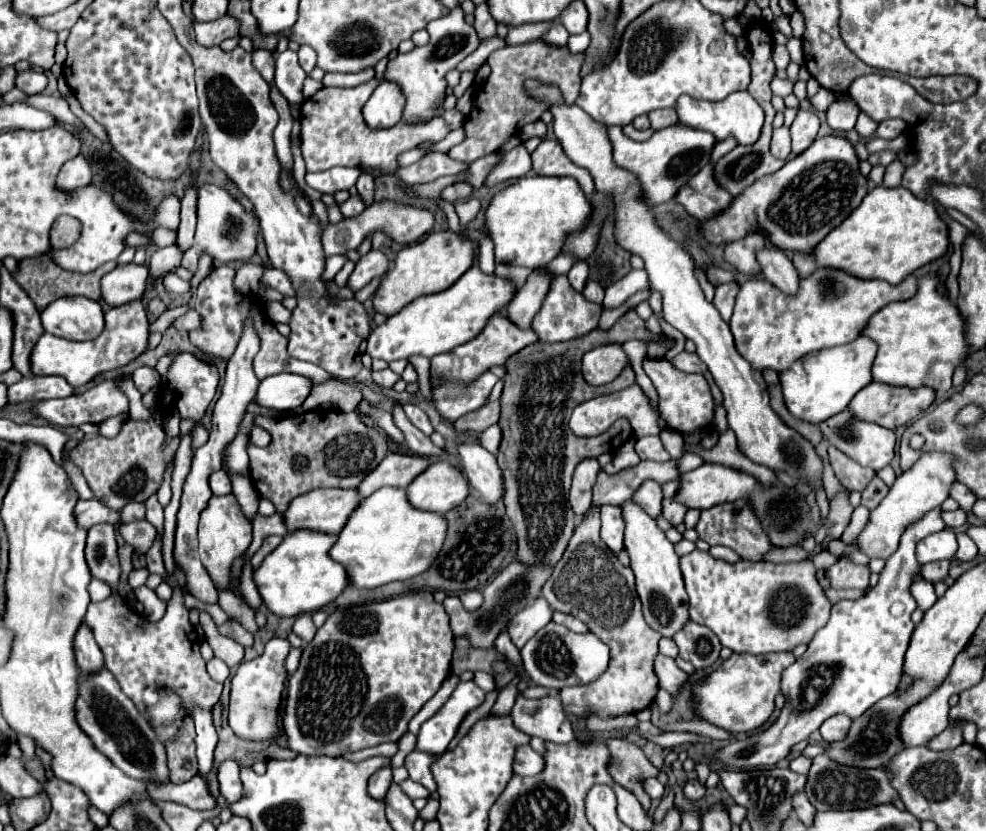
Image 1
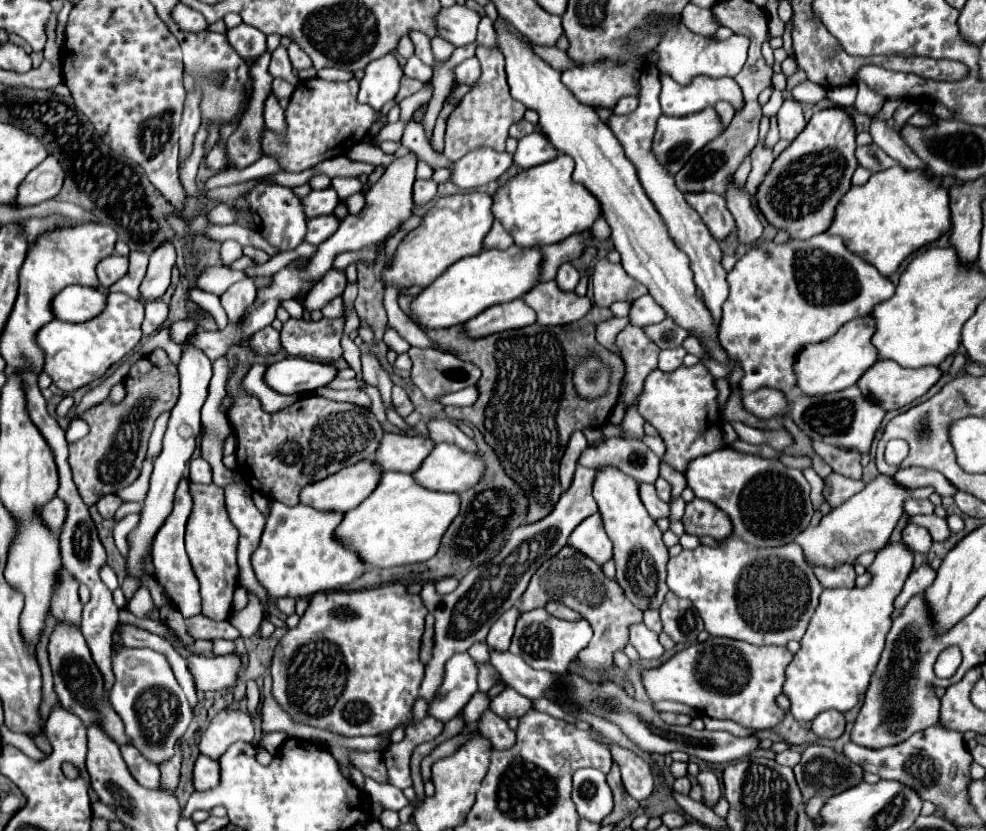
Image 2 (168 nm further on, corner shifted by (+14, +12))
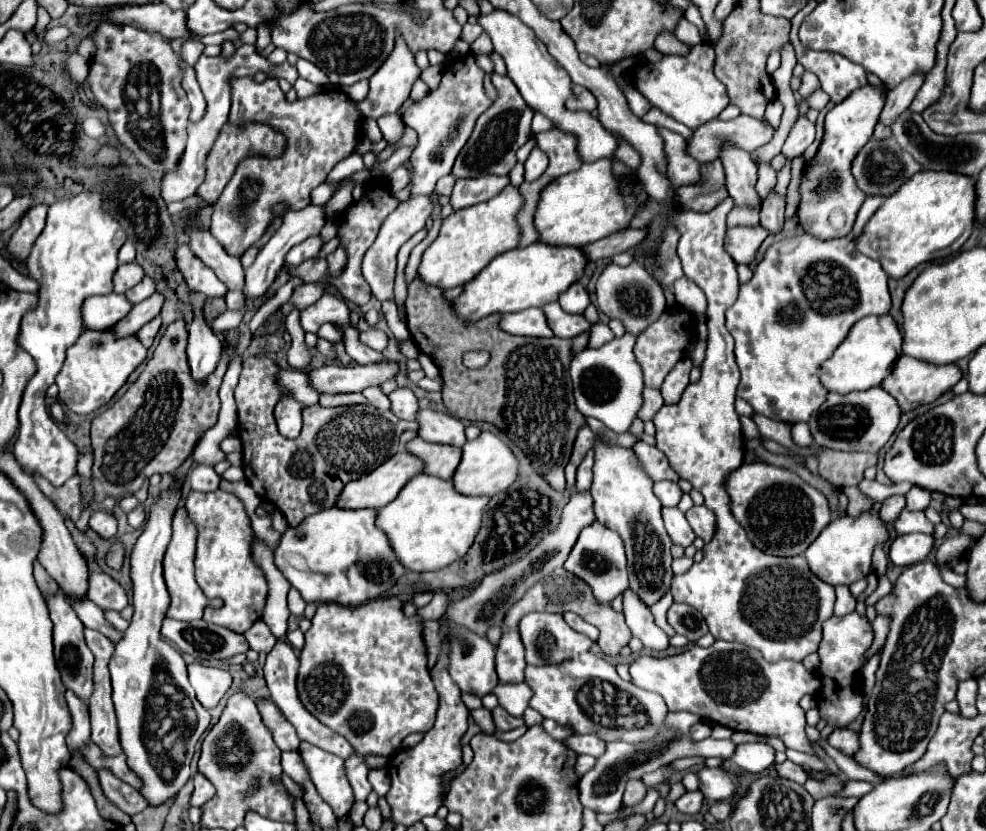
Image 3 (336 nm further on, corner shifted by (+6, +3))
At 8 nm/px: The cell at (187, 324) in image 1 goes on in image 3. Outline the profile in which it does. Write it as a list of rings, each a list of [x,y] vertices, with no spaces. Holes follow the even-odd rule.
[[[156,316],[154,320],[150,320],[148,324],[144,324],[138,332],[136,332],[136,336],[140,336],[140,342],[146,346],[146,348],[150,348],[152,346],[152,342],[154,342],[154,336],[158,334],[158,330],[160,330],[160,316]]]

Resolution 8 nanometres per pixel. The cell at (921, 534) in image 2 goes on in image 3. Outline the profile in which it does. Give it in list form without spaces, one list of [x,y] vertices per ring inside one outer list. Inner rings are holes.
[[[902,534],[896,536],[890,544],[888,558],[896,566],[910,566],[916,562],[922,562],[932,552],[934,540],[928,534]]]

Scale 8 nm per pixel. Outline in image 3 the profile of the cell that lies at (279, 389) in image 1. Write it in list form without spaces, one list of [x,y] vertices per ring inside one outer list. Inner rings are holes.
[[[382,360],[380,364],[352,364],[352,366],[322,366],[310,370],[310,382],[320,394],[340,394],[340,392],[362,392],[368,386],[380,386],[386,380],[394,380],[398,374],[398,364]]]

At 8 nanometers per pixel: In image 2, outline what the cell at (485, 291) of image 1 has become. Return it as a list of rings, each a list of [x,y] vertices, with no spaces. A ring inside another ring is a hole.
[[[512,245],[508,251],[490,249],[472,257],[464,257],[456,261],[452,267],[448,267],[444,275],[440,275],[436,281],[424,287],[424,291],[410,301],[408,317],[412,323],[426,329],[462,325],[468,319],[482,313],[486,307],[514,301],[528,293],[538,281],[540,261],[542,255],[538,249],[520,249],[516,245]]]

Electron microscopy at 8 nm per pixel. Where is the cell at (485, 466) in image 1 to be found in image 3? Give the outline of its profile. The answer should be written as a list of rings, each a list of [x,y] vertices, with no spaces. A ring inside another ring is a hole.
[[[432,408],[418,410],[418,436],[436,442],[436,444],[450,444],[450,446],[464,446],[464,424],[452,414],[436,412]]]

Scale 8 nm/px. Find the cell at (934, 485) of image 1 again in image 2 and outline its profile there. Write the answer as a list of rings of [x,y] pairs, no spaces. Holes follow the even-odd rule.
[[[878,475],[860,493],[852,495],[840,507],[832,509],[826,517],[822,517],[822,521],[816,527],[806,527],[796,537],[796,543],[804,549],[804,555],[812,565],[836,567],[840,563],[854,563],[858,555],[866,551],[880,551],[888,543],[896,523],[904,513],[904,499],[928,499],[934,492],[933,487],[906,489],[900,487],[900,483],[896,483],[894,477]]]

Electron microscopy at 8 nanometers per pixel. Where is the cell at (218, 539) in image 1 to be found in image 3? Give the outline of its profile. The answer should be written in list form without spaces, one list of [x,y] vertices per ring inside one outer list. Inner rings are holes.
[[[192,490],[186,498],[186,510],[188,510],[190,520],[194,522],[194,526],[198,530],[198,548],[196,548],[198,586],[202,588],[202,592],[208,600],[214,600],[214,598],[222,600],[222,608],[212,608],[212,606],[204,608],[204,620],[242,634],[256,620],[262,618],[262,610],[266,606],[266,596],[268,596],[268,582],[264,580],[264,572],[260,572],[260,568],[256,568],[256,562],[252,556],[254,530],[250,526],[250,516],[244,508],[242,500],[230,492],[224,492],[224,490],[214,490],[210,494],[202,494],[202,492]]]

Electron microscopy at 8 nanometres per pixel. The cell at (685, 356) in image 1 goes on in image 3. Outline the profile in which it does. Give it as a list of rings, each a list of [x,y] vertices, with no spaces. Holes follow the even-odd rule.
[[[688,358],[680,360],[674,370],[664,378],[664,384],[660,388],[662,392],[662,398],[664,398],[664,404],[676,404],[682,396],[682,392],[686,390],[688,386],[688,376],[690,376],[690,370],[692,370],[692,362]]]

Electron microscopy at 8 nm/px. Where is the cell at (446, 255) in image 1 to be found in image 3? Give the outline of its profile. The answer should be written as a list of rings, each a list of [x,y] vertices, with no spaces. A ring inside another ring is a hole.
[[[508,184],[492,200],[452,212],[448,218],[444,218],[438,238],[422,254],[422,262],[418,268],[422,280],[444,290],[466,284],[474,276],[478,276],[486,268],[486,264],[490,264],[498,254],[516,248],[522,236],[516,216],[522,206],[524,198],[520,196],[518,188]]]

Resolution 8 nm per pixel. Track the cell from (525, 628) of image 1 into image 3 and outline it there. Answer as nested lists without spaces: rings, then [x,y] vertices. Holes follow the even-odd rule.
[[[506,630],[496,652],[496,672],[500,684],[524,682],[524,644],[516,630]]]

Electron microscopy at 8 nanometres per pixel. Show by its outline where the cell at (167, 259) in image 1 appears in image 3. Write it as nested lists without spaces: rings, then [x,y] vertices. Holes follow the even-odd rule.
[[[146,276],[140,284],[136,284],[134,288],[130,288],[130,290],[126,292],[126,298],[128,298],[132,304],[138,304],[138,302],[146,300],[148,296],[152,296],[152,292],[154,292],[154,290],[156,290],[154,282]]]

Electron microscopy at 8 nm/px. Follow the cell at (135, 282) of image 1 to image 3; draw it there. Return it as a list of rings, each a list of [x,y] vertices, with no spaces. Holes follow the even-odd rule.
[[[136,262],[120,264],[114,274],[114,292],[118,292],[118,294],[126,292],[134,284],[138,284],[142,278],[144,278],[144,268],[140,268],[140,264],[136,264]]]

